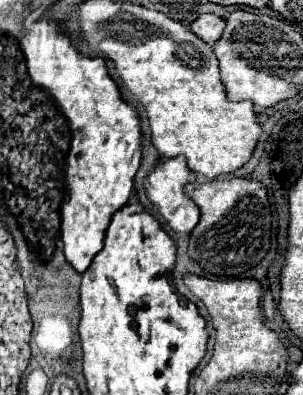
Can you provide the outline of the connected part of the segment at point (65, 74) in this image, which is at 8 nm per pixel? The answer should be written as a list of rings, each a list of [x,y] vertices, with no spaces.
[[[41,16],[23,32],[23,50],[29,78],[41,90],[49,90],[57,110],[69,118],[73,130],[69,158],[65,160],[65,198],[61,204],[63,252],[67,262],[83,274],[93,256],[103,248],[105,230],[117,210],[121,210],[133,190],[133,176],[141,160],[141,128],[137,112],[119,96],[109,78],[103,58],[87,58],[75,52],[69,38]]]

